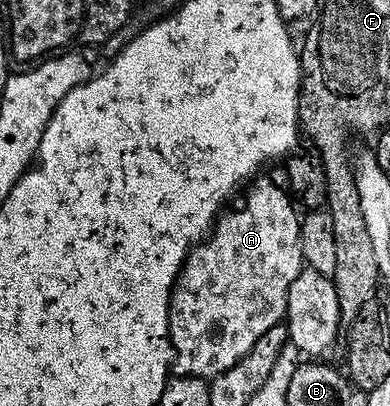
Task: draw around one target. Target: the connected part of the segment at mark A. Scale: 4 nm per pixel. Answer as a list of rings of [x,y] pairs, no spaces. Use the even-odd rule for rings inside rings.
[[[256,177],[246,187],[247,203],[236,210],[228,209],[216,221],[206,239],[191,247],[183,262],[169,304],[173,351],[171,374],[176,378],[215,378],[244,358],[253,344],[257,344],[257,340],[269,332],[269,328],[284,321],[289,286],[305,269],[299,231],[301,214],[292,195],[284,187],[283,191],[277,183],[263,177]]]

